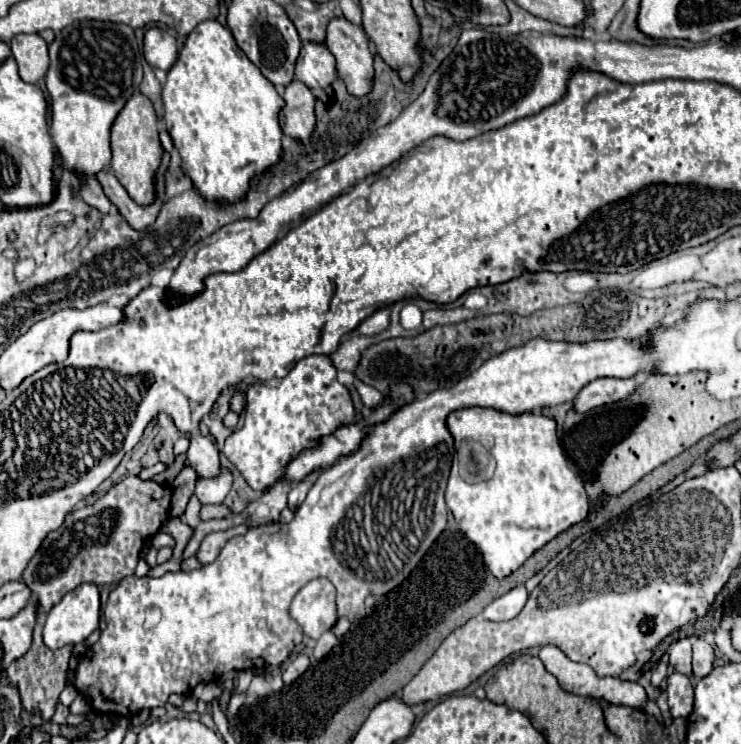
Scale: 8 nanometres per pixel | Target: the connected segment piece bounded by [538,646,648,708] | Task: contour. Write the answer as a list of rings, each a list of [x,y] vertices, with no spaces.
[[[542,646],[538,658],[540,658],[542,664],[546,666],[546,670],[556,676],[560,688],[566,690],[566,692],[570,692],[570,694],[590,696],[590,698],[606,700],[606,702],[610,702],[610,704],[630,706],[630,708],[644,708],[646,702],[648,702],[646,690],[644,690],[640,684],[636,684],[636,682],[622,682],[620,678],[598,678],[590,666],[570,660],[570,658],[568,658],[560,648],[556,648],[556,646]]]

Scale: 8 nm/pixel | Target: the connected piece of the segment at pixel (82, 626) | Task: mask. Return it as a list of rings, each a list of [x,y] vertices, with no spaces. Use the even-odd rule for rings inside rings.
[[[82,584],[68,592],[46,616],[44,644],[48,648],[84,642],[100,622],[100,594],[96,584]]]

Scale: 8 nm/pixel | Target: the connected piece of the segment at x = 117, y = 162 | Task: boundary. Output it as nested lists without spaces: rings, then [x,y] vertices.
[[[136,92],[130,96],[112,126],[112,174],[120,180],[130,198],[140,206],[148,206],[156,200],[154,176],[158,172],[162,152],[164,150],[158,140],[154,106],[144,94]]]

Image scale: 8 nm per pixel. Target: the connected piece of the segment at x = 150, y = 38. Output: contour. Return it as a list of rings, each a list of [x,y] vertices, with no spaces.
[[[150,28],[144,36],[144,58],[150,66],[168,72],[178,60],[178,44],[164,28]]]

